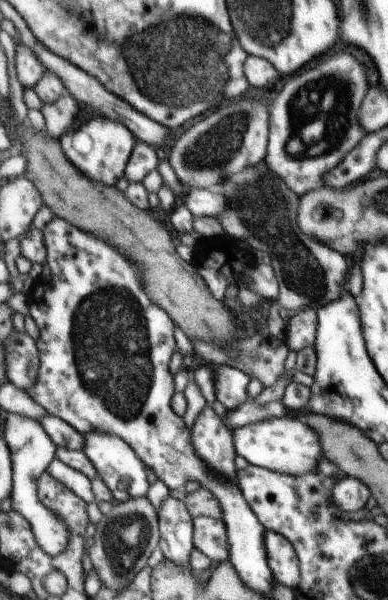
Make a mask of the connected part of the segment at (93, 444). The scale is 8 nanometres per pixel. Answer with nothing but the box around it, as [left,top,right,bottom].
[86,432,152,502]

